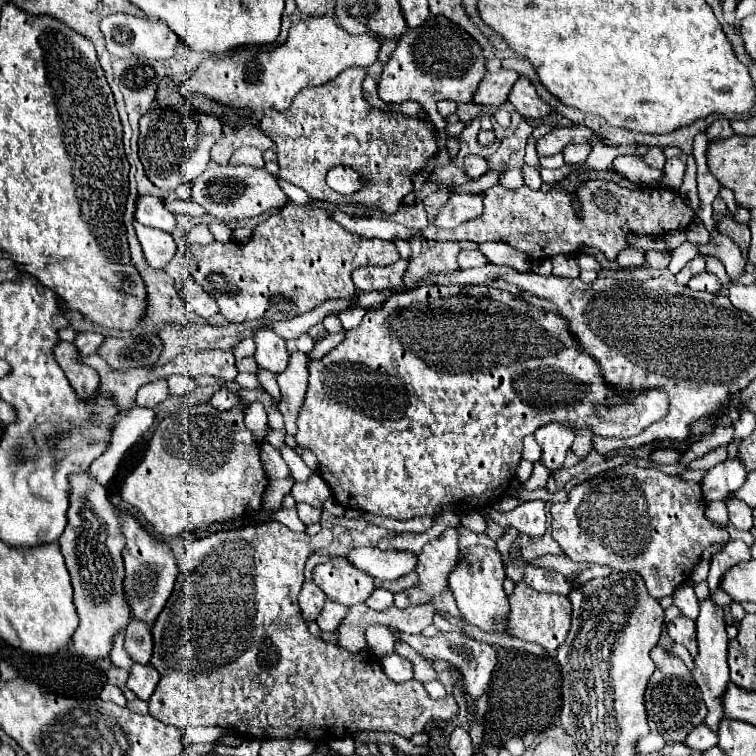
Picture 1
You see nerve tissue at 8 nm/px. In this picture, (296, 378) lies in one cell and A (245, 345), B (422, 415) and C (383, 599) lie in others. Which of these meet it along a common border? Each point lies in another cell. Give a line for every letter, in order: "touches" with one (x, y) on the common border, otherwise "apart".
A: apart
B: touches (303, 397)
C: apart

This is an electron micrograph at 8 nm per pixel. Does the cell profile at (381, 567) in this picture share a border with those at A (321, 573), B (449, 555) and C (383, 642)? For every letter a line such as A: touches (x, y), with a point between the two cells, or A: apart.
A: touches (359, 569)
B: touches (415, 563)
C: apart

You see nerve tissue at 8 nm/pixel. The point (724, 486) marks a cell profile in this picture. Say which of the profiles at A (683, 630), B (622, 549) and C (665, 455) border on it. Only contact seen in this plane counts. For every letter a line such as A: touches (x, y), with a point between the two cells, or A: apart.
A: apart
B: touches (702, 493)
C: apart

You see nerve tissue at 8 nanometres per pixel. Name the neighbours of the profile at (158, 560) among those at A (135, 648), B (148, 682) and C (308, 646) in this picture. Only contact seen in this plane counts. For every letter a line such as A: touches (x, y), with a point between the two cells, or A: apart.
A: touches (142, 621)
B: apart
C: touches (166, 600)

